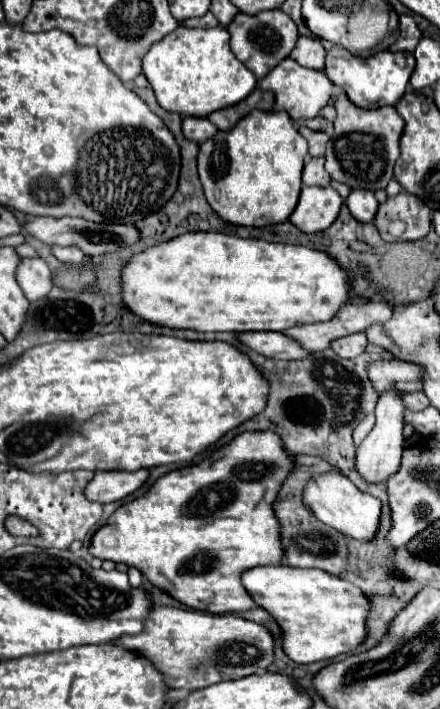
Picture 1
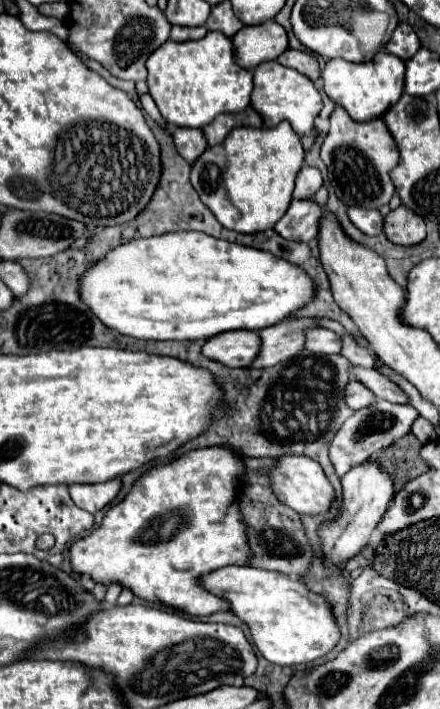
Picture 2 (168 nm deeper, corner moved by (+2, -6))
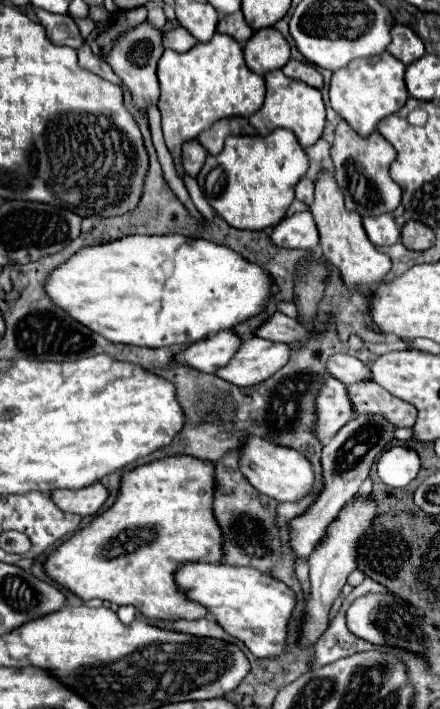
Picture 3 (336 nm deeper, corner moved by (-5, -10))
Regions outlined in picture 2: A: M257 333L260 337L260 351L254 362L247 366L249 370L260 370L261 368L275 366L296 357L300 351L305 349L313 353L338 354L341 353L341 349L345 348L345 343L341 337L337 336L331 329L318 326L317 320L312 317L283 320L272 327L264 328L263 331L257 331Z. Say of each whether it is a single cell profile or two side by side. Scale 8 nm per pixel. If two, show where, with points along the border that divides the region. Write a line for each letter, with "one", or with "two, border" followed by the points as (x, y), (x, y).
A: two, border (317, 326), (310, 328), (305, 333), (305, 348)

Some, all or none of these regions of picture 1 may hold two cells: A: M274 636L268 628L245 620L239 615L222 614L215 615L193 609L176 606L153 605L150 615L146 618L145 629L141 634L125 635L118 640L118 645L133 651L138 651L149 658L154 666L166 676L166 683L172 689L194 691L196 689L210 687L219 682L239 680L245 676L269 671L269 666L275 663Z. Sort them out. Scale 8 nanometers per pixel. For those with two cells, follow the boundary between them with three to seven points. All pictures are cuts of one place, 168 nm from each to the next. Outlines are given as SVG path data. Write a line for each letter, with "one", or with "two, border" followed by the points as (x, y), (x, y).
A: one

